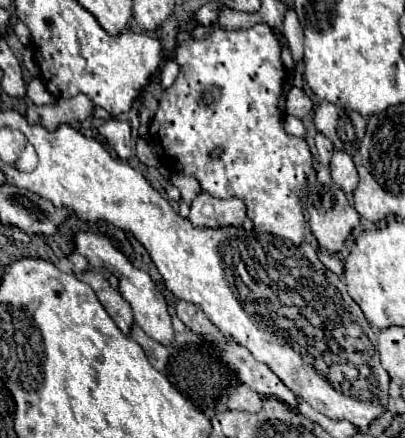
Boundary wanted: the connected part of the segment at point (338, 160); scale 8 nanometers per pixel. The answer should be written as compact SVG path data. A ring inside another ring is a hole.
M343 151L333 153L333 157L331 157L331 177L345 193L351 193L357 187L359 175L357 175L357 169L353 165L351 155L347 155Z

